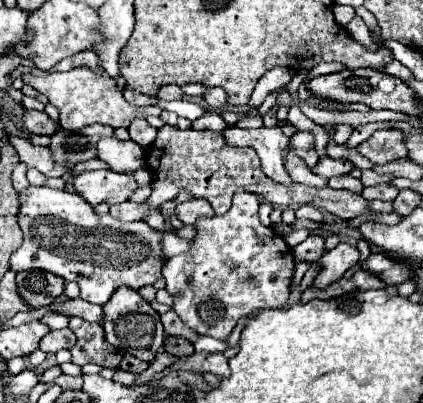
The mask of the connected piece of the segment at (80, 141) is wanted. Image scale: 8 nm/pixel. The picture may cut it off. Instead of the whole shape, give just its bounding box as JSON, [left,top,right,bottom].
[48,124,112,166]

